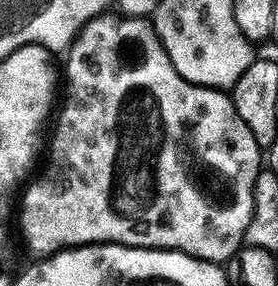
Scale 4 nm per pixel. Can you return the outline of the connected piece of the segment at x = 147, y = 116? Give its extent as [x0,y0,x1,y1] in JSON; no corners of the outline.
[17,16,261,264]

